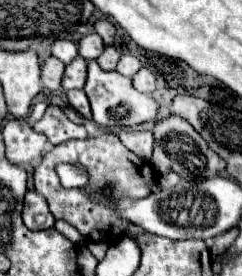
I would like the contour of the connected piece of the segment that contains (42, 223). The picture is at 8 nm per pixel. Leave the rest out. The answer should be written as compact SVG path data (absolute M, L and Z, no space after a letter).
M30 190L24 198L22 218L30 230L48 230L54 226L54 216L50 214L46 200L34 190Z

